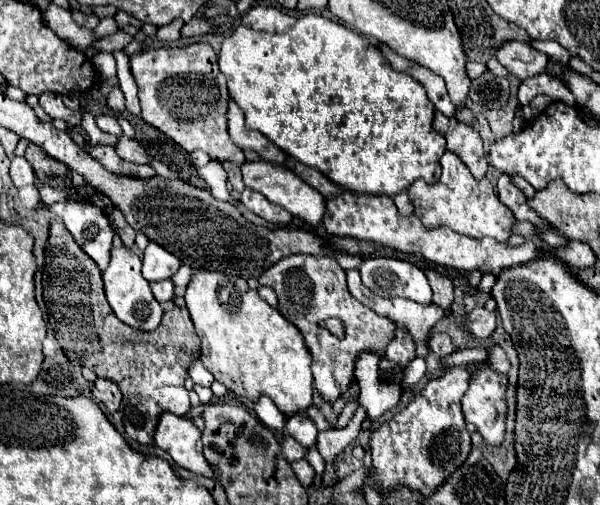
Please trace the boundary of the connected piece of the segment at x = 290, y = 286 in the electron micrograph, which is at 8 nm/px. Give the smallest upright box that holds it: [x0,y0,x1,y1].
[259,256,395,402]

